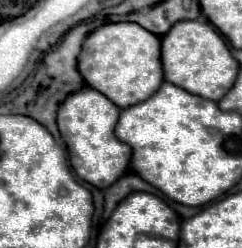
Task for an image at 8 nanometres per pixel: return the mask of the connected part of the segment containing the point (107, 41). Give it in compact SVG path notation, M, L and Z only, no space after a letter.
M107 23L95 29L83 43L79 55L79 73L85 83L99 93L105 93L117 107L131 107L149 99L163 83L161 71L161 39L133 23Z

